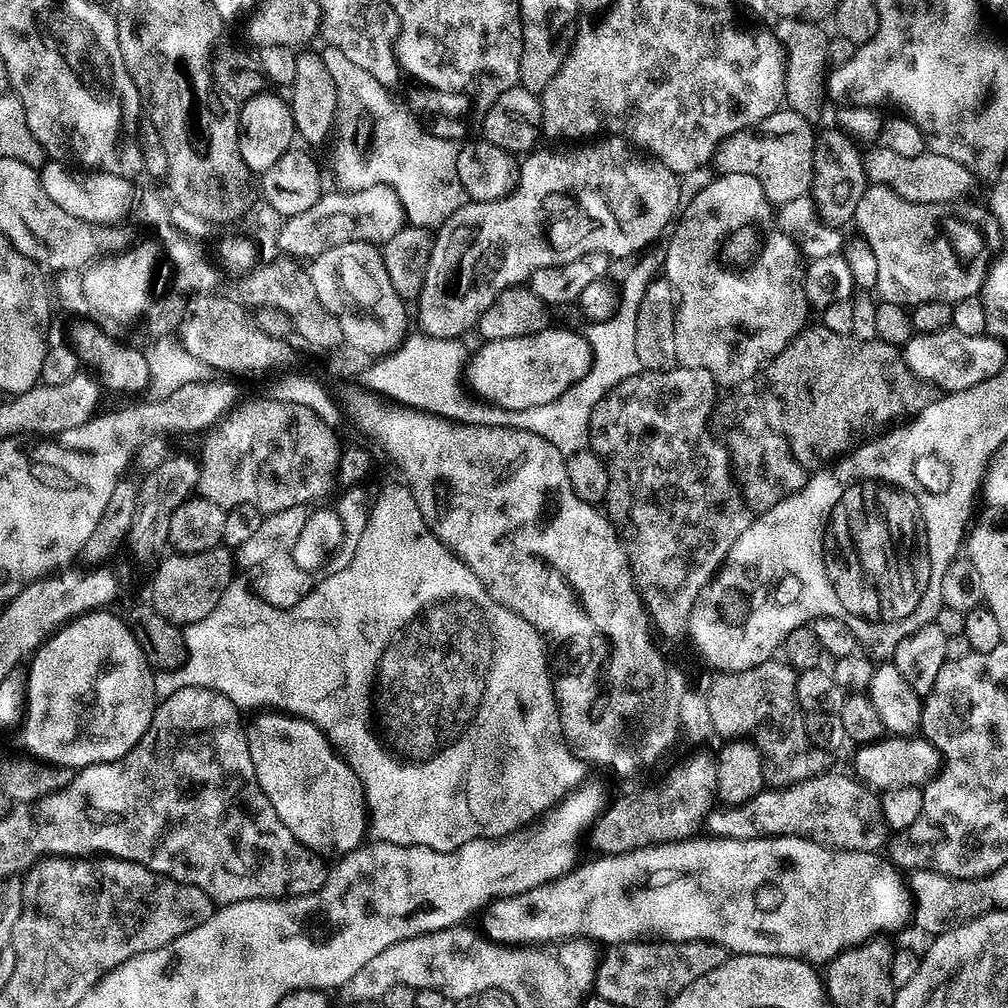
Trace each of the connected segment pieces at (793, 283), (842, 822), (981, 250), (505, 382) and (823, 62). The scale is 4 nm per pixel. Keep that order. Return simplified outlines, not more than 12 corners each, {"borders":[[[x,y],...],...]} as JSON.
{"borders":[[[758,178],[682,208],[677,365],[757,375],[803,328],[806,260]],[[825,770],[713,807],[707,835],[880,852],[879,795]],[[869,183],[854,221],[880,300],[979,296],[1002,242],[987,207]],[[555,326],[486,340],[466,364],[481,401],[554,402],[591,369],[585,335]],[[811,20],[775,21],[787,111],[819,121],[829,33]]]}

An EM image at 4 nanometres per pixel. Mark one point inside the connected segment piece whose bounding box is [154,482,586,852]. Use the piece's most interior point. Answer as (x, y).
(441, 699)

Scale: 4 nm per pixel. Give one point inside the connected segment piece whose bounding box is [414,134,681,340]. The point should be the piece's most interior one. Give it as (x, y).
(609, 197)

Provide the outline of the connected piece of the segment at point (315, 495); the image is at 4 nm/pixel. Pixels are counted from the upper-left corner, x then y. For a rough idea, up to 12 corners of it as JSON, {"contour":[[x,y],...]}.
{"contour":[[239,403],[199,495],[269,514],[334,484],[341,444],[302,406]]}

